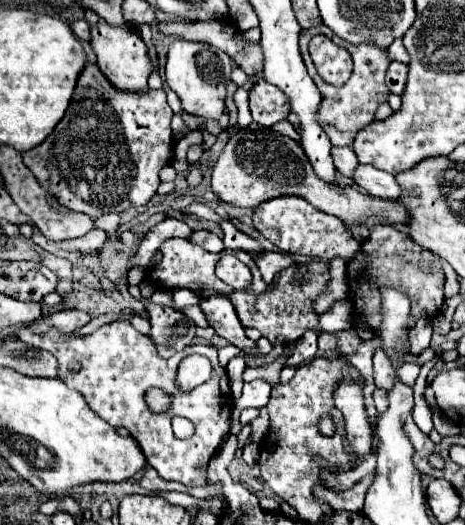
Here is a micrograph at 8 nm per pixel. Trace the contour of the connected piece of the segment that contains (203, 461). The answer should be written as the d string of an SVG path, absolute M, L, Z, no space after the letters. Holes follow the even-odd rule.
M127 319L107 323L87 337L77 337L75 333L59 333L55 329L45 335L35 335L23 329L19 331L19 339L53 353L59 361L59 379L67 383L67 387L83 393L89 407L109 425L113 425L115 429L125 427L139 443L141 451L147 457L147 463L165 481L177 481L189 487L207 483L207 465L211 457L219 451L221 443L227 439L231 427L229 377L225 367L219 365L217 349L213 345L189 345L173 357L163 359L159 357L151 337L139 333ZM191 353L201 353L209 357L215 367L215 377L211 379L211 383L203 383L193 391L181 391L175 383L177 367ZM73 361L81 365L79 371L69 369ZM151 387L159 387L173 397L173 407L169 409L169 413L157 415L147 409L143 397L145 391ZM175 415L191 419L191 423L195 425L195 435L191 439L183 441L173 435L171 419Z

